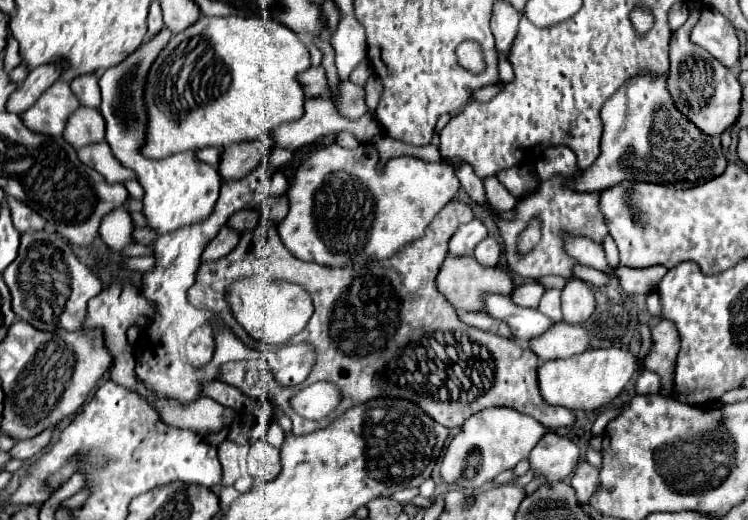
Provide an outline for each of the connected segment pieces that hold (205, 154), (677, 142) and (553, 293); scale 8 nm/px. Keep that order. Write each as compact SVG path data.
M203 148L203 150L197 150L197 158L211 166L217 166L221 160L221 150L219 148Z
M643 76L629 78L600 111L603 120L601 154L579 178L565 182L575 192L599 192L623 180L647 180L675 188L693 188L727 168L717 136L703 134L671 102L665 82L643 82Z
M547 288L537 310L539 310L541 314L549 316L551 320L559 322L561 316L563 316L563 314L561 314L561 288Z

